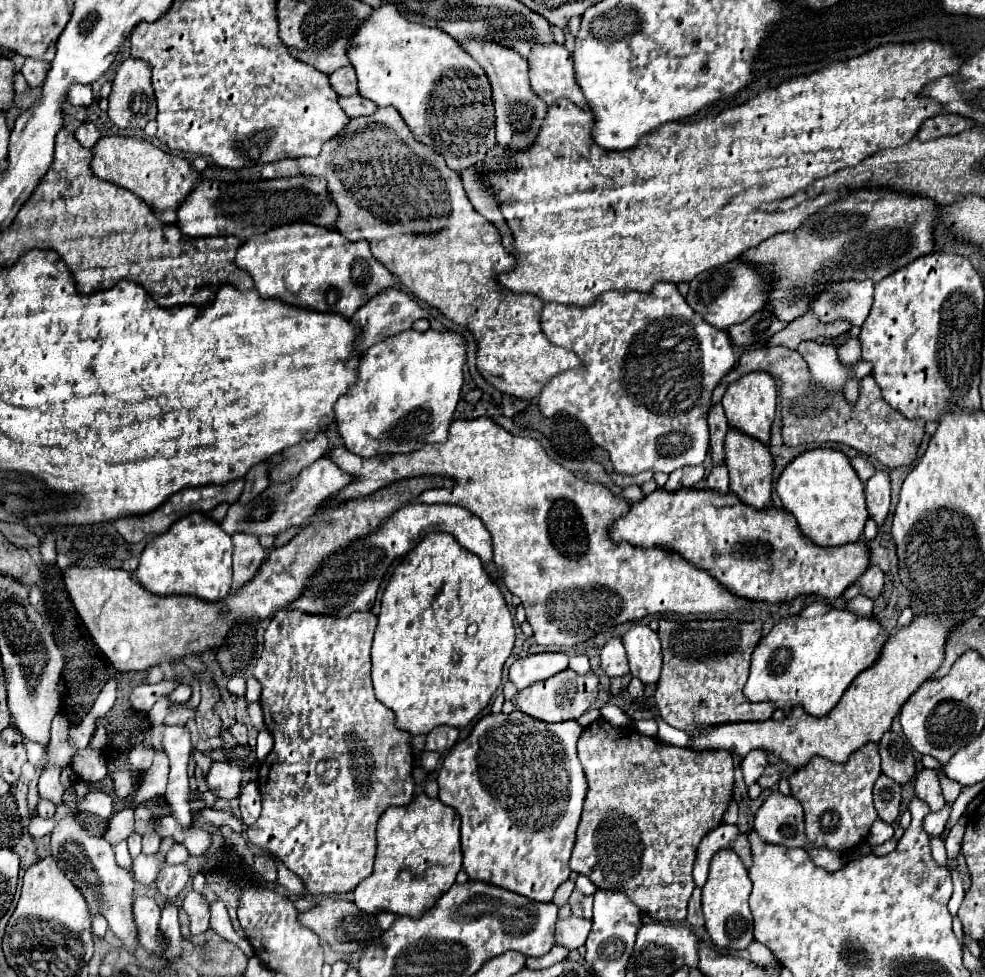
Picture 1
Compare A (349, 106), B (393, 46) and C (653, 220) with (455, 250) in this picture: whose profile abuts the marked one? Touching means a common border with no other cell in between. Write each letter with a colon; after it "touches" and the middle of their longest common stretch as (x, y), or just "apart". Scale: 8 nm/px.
A: touches (365, 115)
B: touches (419, 141)
C: touches (511, 289)

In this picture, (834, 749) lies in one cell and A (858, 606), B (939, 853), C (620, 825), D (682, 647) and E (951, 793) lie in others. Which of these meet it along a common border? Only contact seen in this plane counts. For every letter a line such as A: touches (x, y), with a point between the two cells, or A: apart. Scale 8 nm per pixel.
A: apart
B: apart
C: touches (714, 749)
D: touches (731, 723)
E: apart

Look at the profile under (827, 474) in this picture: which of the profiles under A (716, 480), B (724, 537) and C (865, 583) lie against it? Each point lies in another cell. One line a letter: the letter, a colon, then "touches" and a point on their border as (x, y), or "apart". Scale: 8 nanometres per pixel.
A: apart
B: touches (813, 540)
C: apart

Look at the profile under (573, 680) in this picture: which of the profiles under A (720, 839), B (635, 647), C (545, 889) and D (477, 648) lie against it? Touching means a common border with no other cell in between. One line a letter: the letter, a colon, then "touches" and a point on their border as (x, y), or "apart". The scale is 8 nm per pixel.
A: apart
B: apart
C: touches (541, 719)
D: apart

